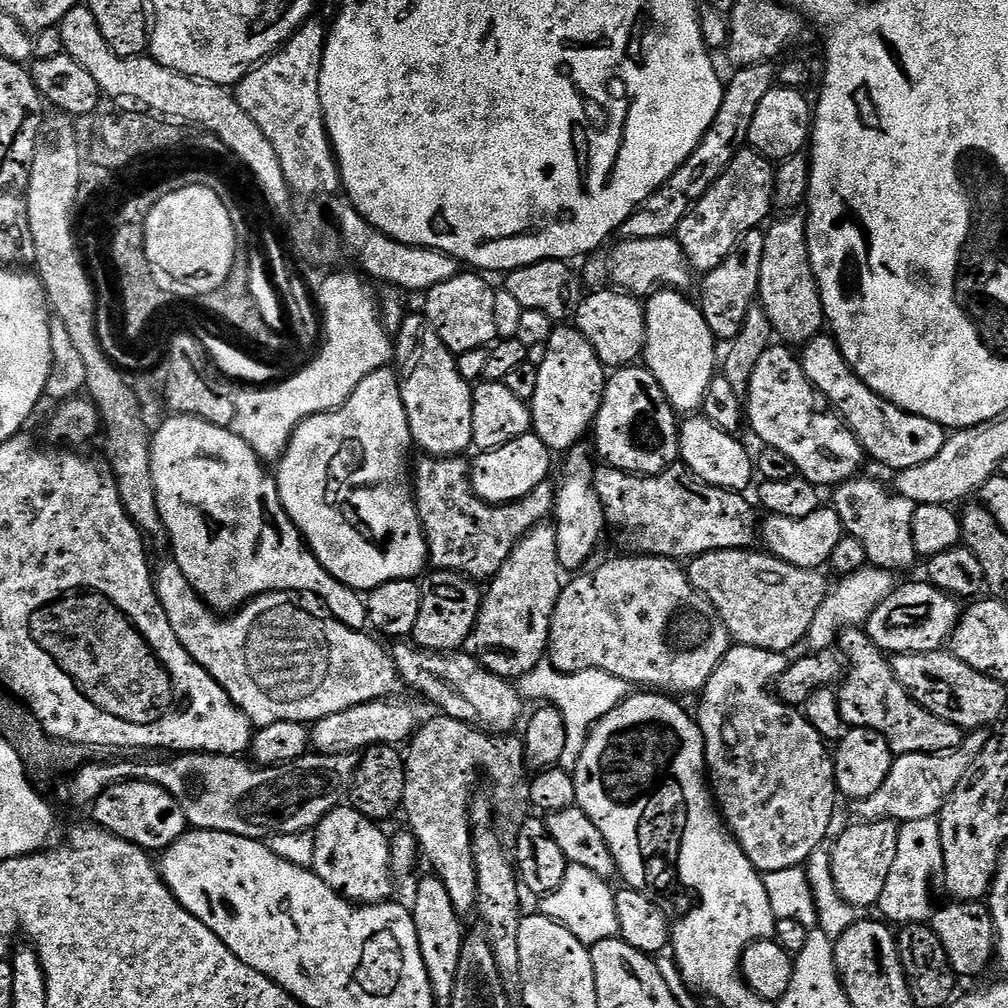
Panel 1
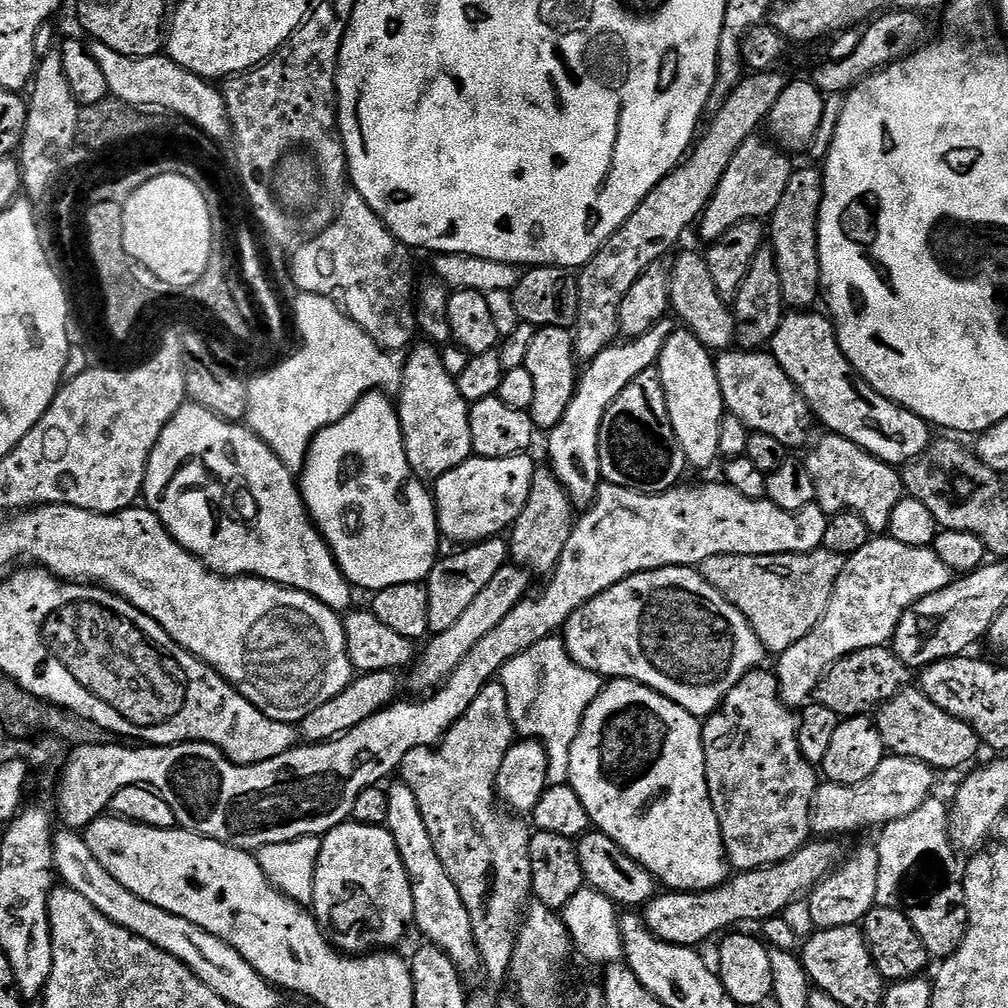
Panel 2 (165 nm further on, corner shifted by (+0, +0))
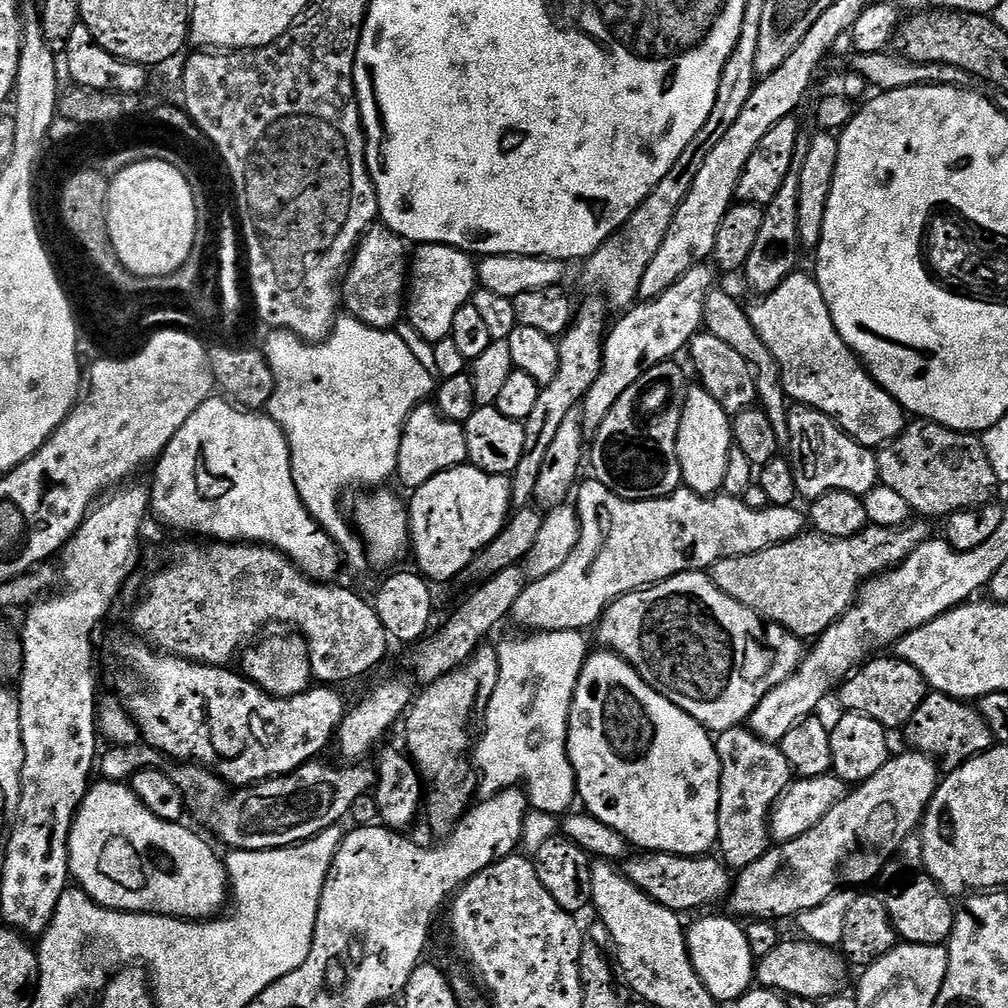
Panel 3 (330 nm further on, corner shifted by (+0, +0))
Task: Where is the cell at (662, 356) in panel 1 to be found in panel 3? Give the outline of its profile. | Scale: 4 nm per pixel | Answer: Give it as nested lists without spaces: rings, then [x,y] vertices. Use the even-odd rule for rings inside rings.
[[[703,386],[689,387],[684,398],[684,409],[678,426],[678,462],[682,470],[683,487],[700,496],[715,496],[726,482],[726,462],[730,458],[732,422],[730,414],[714,402]]]

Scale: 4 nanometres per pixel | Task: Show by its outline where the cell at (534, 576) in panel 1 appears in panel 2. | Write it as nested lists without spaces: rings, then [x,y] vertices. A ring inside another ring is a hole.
[[[537,467],[534,482],[530,482],[530,498],[526,498],[522,514],[518,514],[510,529],[511,559],[529,573],[552,573],[562,558],[562,550],[566,550],[566,542],[570,542],[573,523],[574,509],[568,491],[558,482],[551,467]]]

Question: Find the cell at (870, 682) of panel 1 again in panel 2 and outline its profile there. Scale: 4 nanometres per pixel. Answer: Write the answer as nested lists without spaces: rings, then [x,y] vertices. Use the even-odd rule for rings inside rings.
[[[916,686],[905,688],[880,705],[874,719],[884,747],[891,755],[917,760],[933,770],[960,768],[970,763],[982,749],[980,736],[970,725],[934,706],[934,702],[930,702],[930,698]]]

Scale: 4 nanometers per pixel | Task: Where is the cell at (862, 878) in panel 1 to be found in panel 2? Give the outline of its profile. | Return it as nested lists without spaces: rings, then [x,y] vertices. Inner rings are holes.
[[[875,847],[860,848],[852,857],[832,869],[807,897],[810,914],[817,929],[850,928],[859,925],[868,912],[877,907],[879,851]]]

